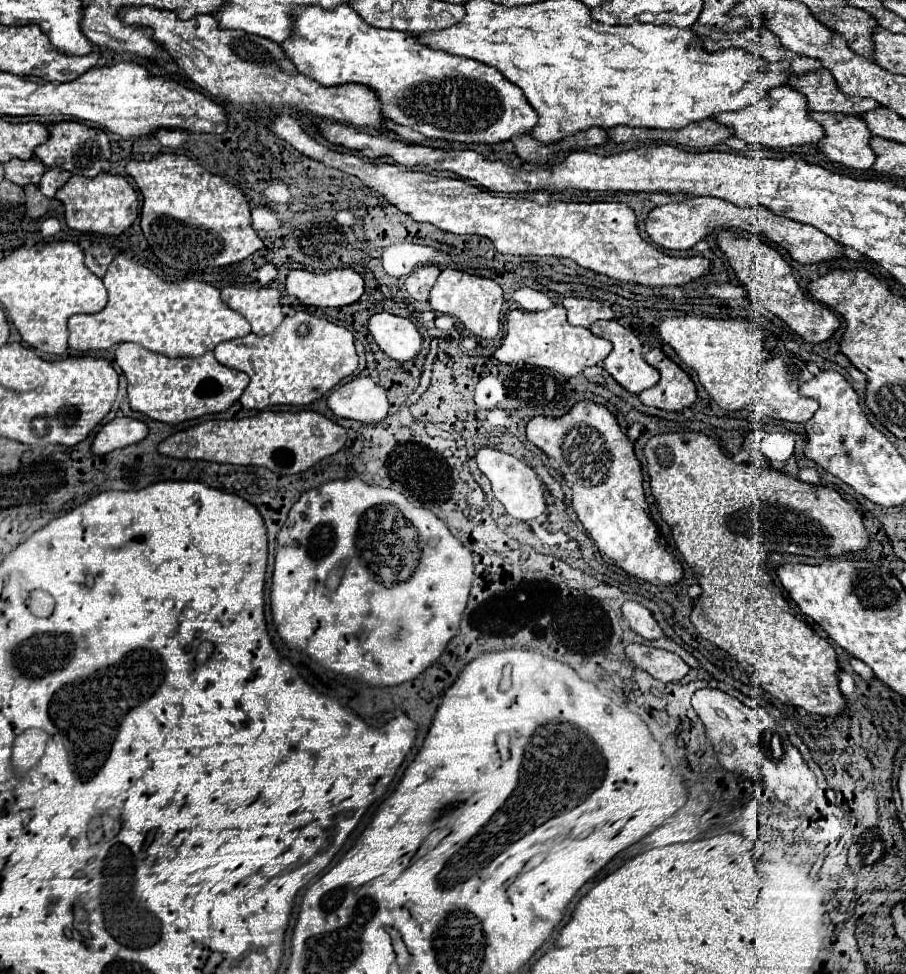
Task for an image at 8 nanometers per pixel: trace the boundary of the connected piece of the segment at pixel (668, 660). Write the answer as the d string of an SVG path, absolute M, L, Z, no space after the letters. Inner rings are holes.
M627 645L625 653L639 669L665 683L683 679L691 669L679 655L665 649L655 649L647 645Z

